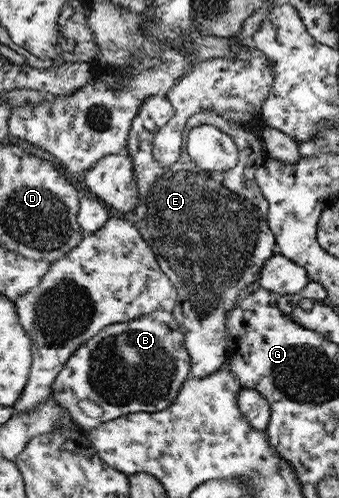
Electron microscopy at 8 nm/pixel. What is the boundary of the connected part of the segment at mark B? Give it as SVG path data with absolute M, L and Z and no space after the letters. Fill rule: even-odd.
M157 310L138 317L136 320L111 324L96 336L85 341L56 375L55 383L52 385L52 398L69 411L77 424L85 430L91 430L104 422L116 420L127 414L155 413L171 407L185 380L191 377L191 367L191 355L187 350L187 335L183 327L173 313L167 310ZM83 399L97 403L103 409L103 415L97 418L87 416L79 407L79 401Z

